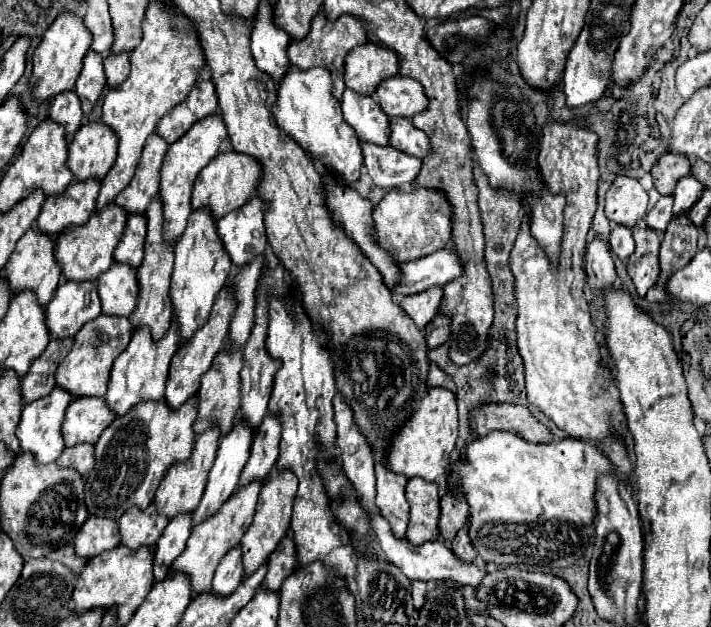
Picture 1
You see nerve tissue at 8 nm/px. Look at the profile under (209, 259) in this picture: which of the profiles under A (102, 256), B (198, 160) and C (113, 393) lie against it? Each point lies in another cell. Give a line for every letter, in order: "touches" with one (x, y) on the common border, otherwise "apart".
A: apart
B: touches (185, 226)
C: touches (179, 327)

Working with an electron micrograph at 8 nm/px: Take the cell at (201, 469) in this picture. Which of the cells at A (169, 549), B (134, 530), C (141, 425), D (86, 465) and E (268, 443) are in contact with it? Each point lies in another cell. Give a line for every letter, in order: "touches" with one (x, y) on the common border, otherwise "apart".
A: touches (181, 512)
B: touches (160, 512)
C: touches (172, 465)
D: apart
E: apart

